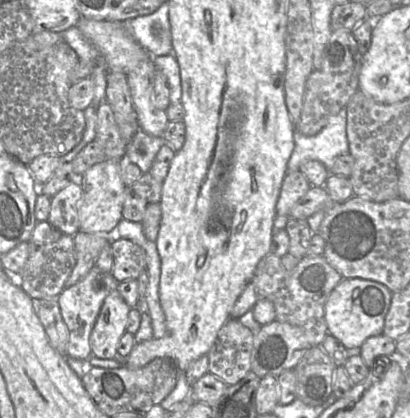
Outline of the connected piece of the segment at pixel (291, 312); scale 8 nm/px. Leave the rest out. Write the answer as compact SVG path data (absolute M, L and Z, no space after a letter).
M272 252L257 264L255 273L231 311L232 318L239 318L253 309L260 299L270 300L275 307L275 320L302 328L313 346L320 346L328 334L325 320L325 303L332 290L343 277L322 256L304 256L292 271L286 271L281 258Z

